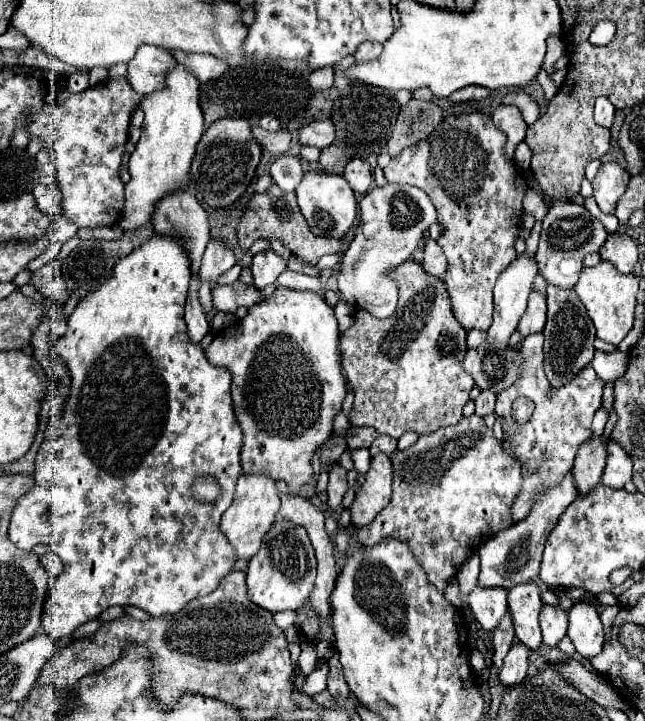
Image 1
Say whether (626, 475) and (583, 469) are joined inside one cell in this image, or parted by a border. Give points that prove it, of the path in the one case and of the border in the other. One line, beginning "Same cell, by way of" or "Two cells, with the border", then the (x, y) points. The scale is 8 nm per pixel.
Two cells, with the border (601, 484), (602, 473), (604, 472), (607, 461), (607, 446), (609, 440)

